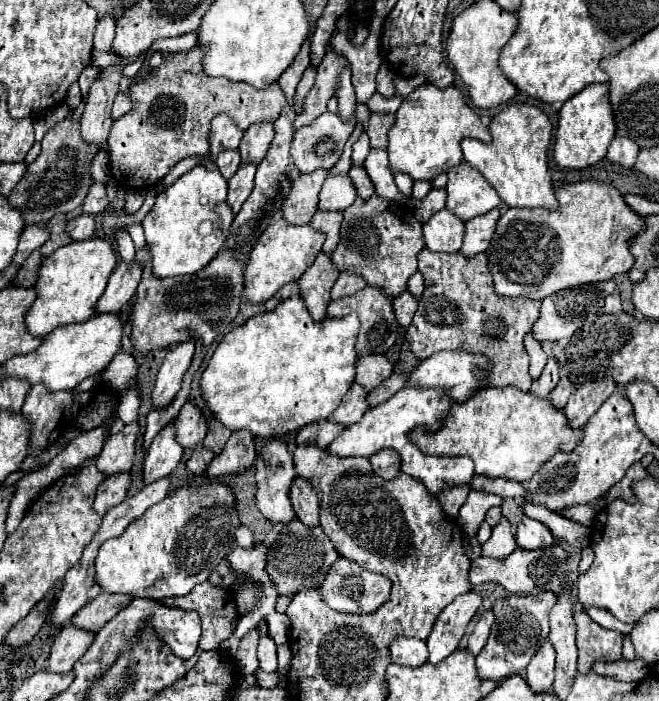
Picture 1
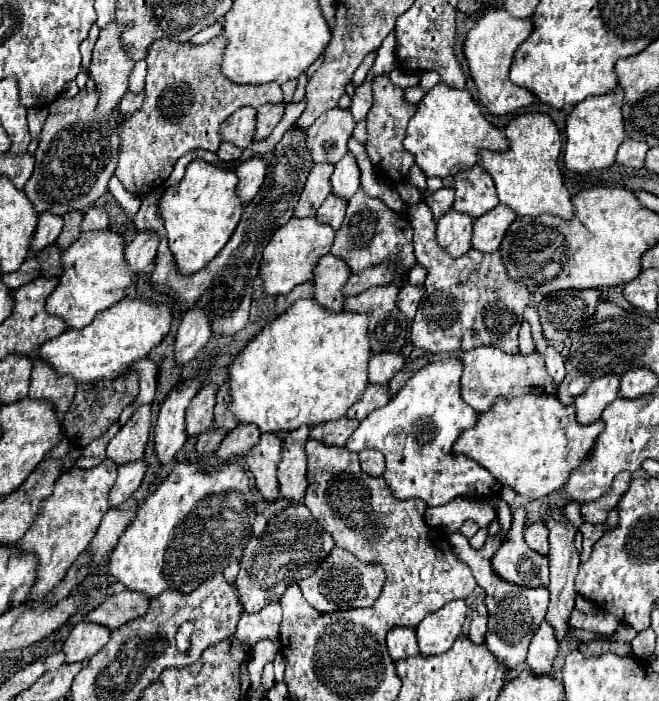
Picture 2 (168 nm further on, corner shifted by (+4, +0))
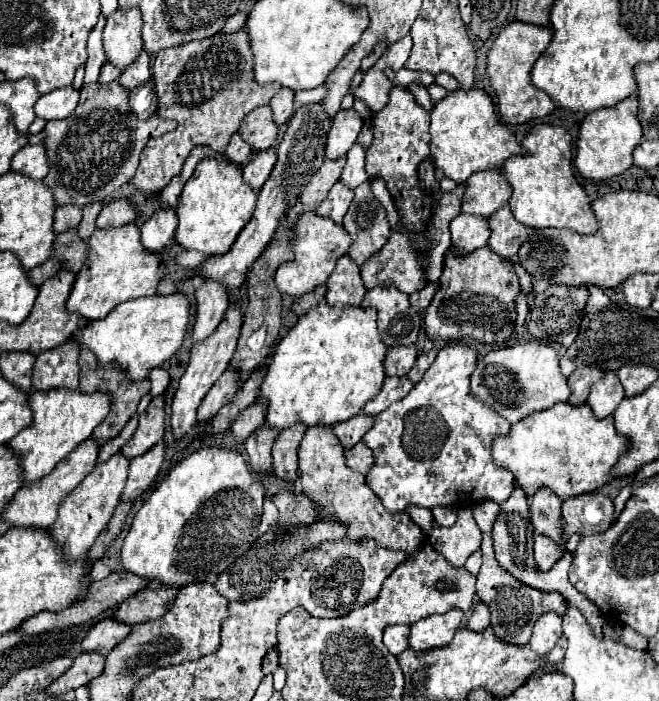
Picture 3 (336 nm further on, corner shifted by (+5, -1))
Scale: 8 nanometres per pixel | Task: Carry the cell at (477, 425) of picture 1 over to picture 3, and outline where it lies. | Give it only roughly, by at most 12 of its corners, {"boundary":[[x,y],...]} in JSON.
{"boundary":[[555,404],[495,438],[527,496],[615,478],[631,442],[589,404]]}

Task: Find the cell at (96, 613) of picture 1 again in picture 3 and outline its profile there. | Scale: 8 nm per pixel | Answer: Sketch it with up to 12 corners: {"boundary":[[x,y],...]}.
{"boundary":[[151,584],[119,604],[115,618],[131,626],[157,620],[177,588]]}

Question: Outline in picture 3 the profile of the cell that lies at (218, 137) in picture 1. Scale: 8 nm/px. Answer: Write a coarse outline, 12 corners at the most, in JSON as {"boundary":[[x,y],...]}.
{"boundary":[[269,106],[249,112],[239,134],[255,148],[277,142],[279,126]]}

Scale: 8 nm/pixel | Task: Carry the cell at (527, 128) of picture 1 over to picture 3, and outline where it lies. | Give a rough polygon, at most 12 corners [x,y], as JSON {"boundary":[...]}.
{"boundary":[[537,124],[503,166],[529,228],[597,232],[571,134]]}

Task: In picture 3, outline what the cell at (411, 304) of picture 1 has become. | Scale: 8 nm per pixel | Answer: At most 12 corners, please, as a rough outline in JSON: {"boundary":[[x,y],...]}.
{"boundary":[[429,282],[423,290],[409,296],[411,306],[423,312],[439,284]]}

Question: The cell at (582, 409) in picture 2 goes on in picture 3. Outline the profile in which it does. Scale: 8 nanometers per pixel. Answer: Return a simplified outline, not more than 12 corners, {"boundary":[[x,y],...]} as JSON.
{"boundary":[[617,374],[591,386],[587,404],[607,418],[625,398]]}

